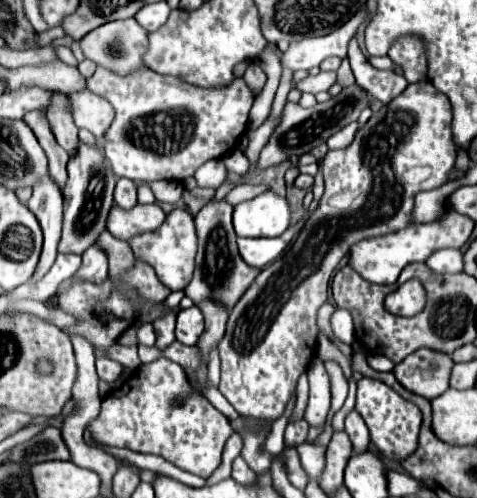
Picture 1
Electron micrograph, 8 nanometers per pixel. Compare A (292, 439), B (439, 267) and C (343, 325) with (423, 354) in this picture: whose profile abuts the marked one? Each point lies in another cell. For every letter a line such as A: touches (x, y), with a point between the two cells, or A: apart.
A: apart
B: apart
C: apart

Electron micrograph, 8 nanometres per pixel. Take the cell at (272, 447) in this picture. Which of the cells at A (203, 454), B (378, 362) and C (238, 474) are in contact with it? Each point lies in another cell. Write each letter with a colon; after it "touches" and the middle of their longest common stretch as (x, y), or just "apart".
A: apart
B: apart
C: apart

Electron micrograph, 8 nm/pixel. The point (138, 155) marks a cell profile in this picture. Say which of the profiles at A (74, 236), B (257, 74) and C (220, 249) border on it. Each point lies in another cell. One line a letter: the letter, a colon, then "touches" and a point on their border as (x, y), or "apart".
A: touches (108, 162)
B: touches (248, 86)
C: apart

